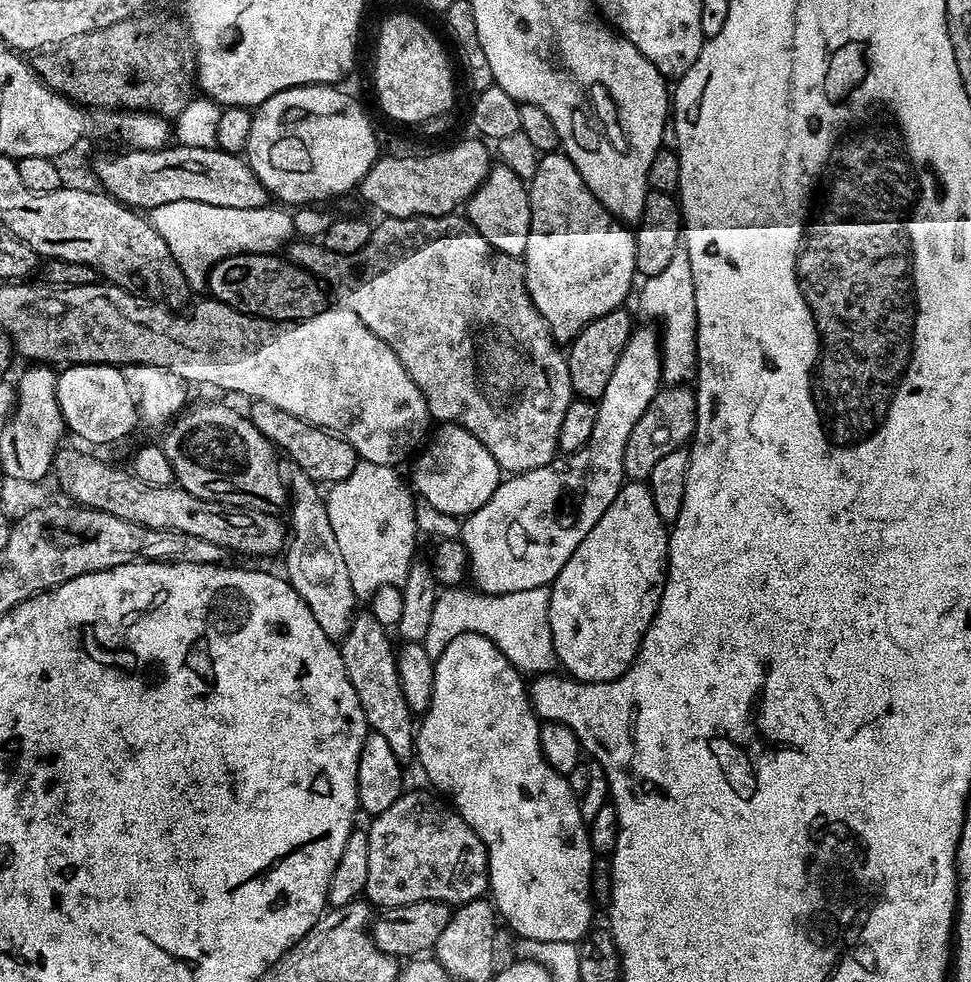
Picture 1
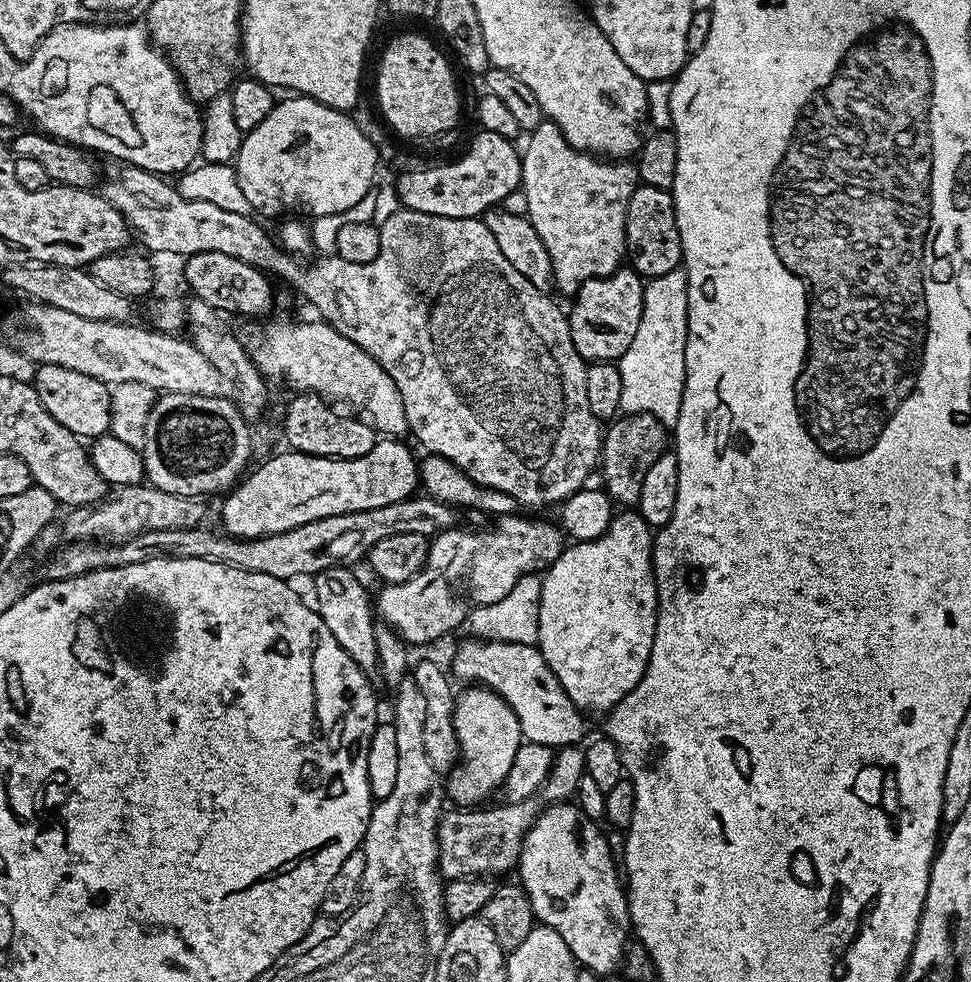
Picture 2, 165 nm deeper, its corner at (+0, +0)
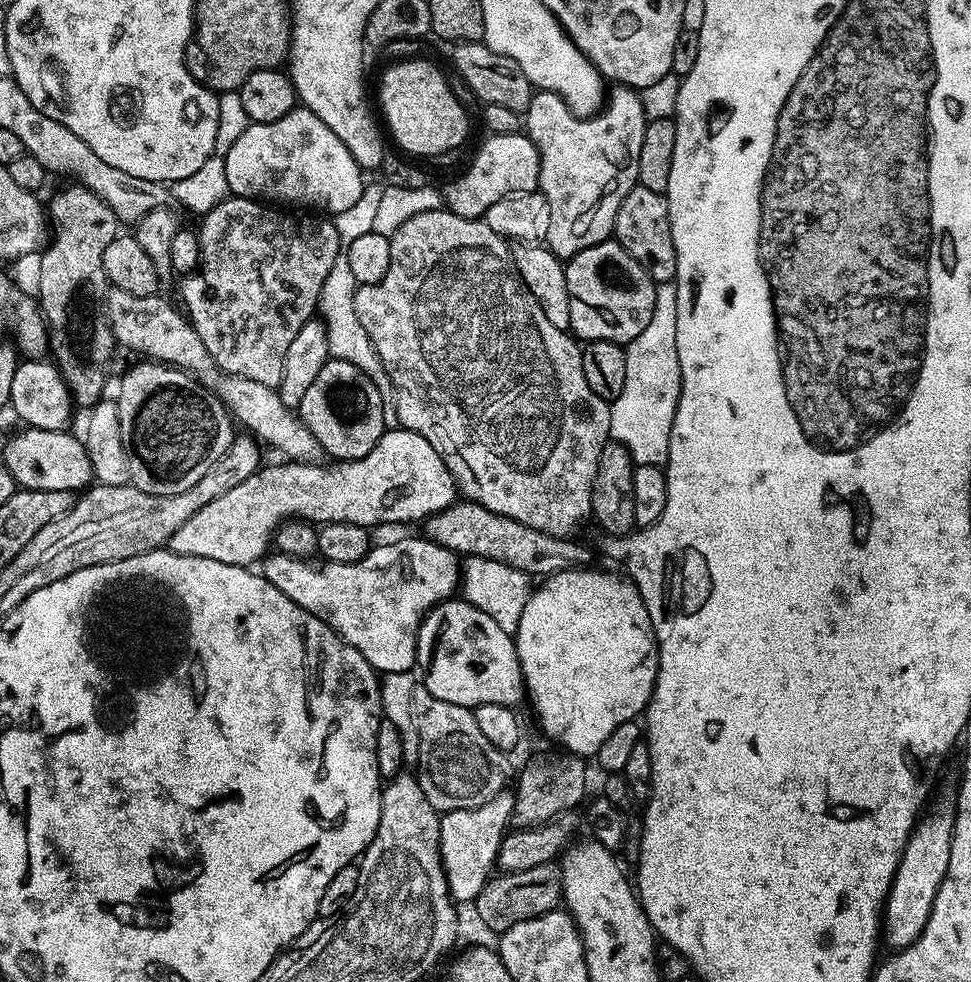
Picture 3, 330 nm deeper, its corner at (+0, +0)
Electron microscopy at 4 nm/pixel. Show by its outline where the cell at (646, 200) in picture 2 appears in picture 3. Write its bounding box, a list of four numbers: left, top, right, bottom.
[614,186,678,284]

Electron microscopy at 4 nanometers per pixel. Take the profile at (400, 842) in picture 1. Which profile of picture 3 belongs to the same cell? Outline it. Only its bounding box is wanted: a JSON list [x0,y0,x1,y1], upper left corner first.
[512,750,588,829]

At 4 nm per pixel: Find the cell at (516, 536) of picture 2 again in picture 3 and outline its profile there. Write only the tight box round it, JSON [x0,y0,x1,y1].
[262,536,462,674]

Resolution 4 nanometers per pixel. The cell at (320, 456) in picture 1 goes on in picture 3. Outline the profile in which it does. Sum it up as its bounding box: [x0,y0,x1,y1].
[298,359,386,461]

